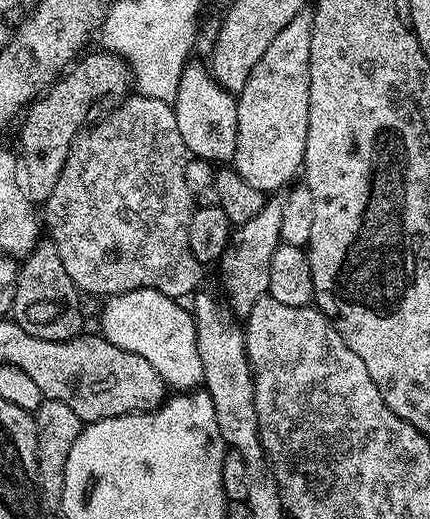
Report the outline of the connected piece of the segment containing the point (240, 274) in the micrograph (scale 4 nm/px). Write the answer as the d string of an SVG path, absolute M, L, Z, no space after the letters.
M271 195L263 202L263 207L249 223L234 226L223 256L217 262L219 281L223 284L222 296L225 305L236 318L246 319L253 311L257 299L267 293L269 287L269 263L273 263L273 251L281 244L281 219L285 215L284 198Z

